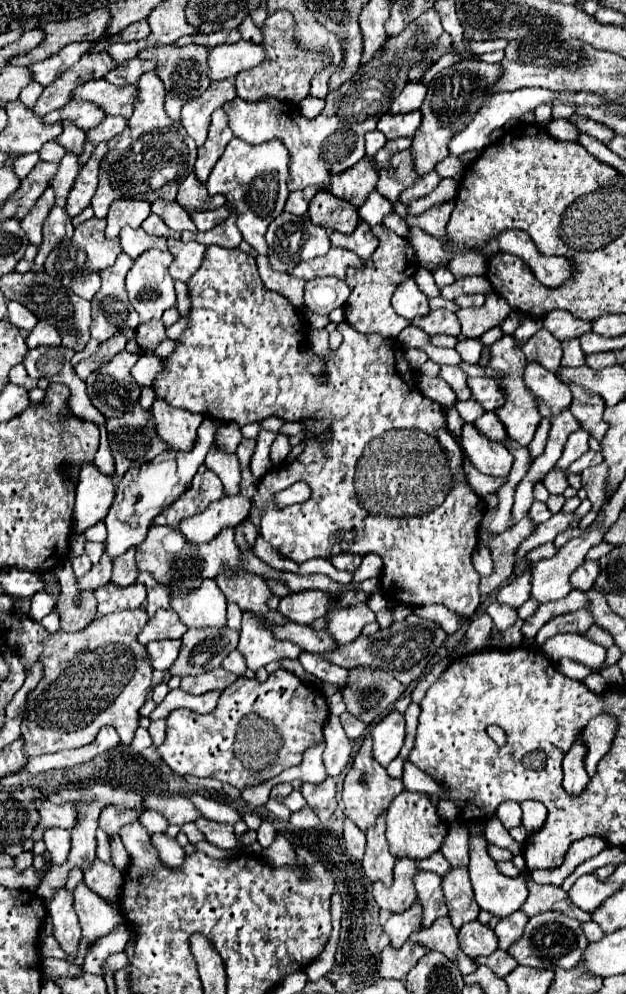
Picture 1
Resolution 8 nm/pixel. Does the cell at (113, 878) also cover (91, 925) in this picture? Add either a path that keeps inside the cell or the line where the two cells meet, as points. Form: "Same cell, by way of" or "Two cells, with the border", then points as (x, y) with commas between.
Two cells, with the border (83, 880), (89, 888), (92, 888), (92, 891), (99, 893), (100, 897), (103, 897), (106, 901), (111, 902)

